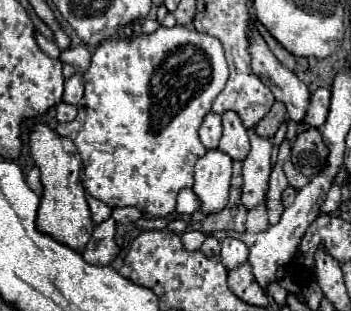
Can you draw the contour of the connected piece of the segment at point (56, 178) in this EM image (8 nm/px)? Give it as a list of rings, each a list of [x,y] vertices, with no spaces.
[[[36,125],[30,133],[30,153],[36,165],[40,167],[42,173],[42,185],[44,185],[44,195],[38,207],[38,217],[36,217],[36,227],[40,233],[50,235],[58,243],[82,253],[86,247],[94,223],[90,219],[90,209],[86,203],[86,193],[80,183],[80,155],[74,143],[66,137],[60,137],[56,131],[44,125]]]

